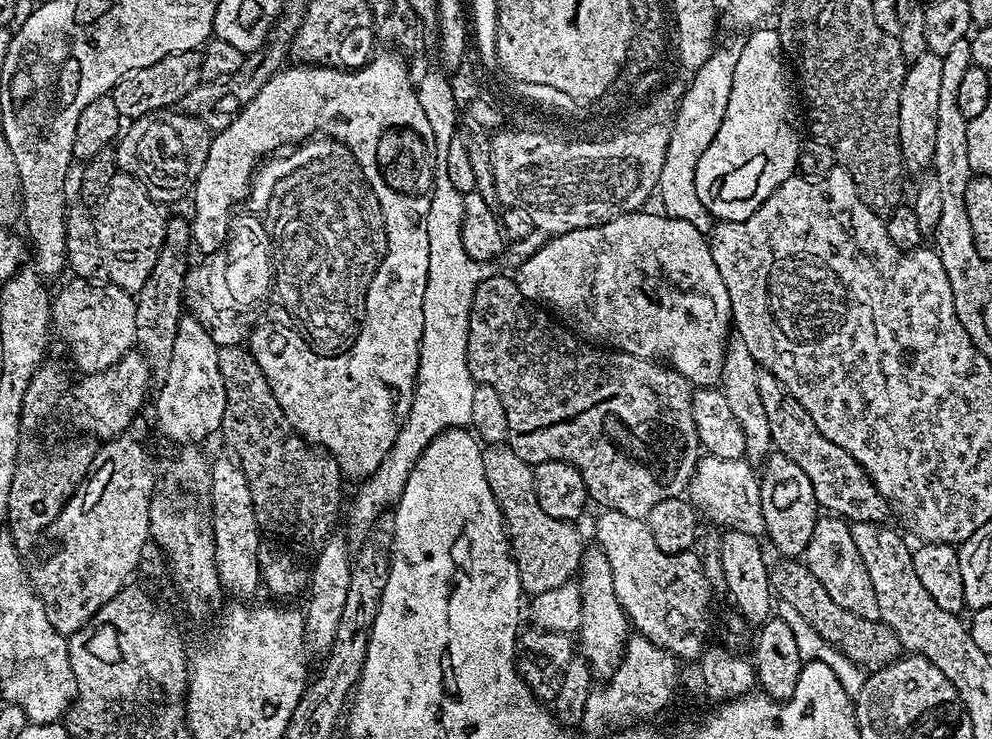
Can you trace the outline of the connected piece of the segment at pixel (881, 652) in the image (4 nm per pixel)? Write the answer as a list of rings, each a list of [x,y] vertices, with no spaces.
[[[780,558],[777,561],[776,565],[773,563],[768,569],[768,582],[775,599],[779,603],[789,603],[827,644],[869,673],[890,666],[900,659],[900,640],[894,630],[890,630],[890,626],[880,620],[867,620],[842,610],[842,606],[838,606],[838,602],[826,594],[826,586],[822,586],[822,582],[818,582],[818,578],[814,578],[814,574],[808,571],[807,563],[796,558]]]

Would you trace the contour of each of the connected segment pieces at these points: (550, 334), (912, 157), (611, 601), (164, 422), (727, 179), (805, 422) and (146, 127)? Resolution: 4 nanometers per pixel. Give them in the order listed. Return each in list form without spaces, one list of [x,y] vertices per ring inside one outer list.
[[[488,274],[474,290],[474,298],[470,306],[468,365],[470,374],[477,384],[494,386],[494,390],[498,390],[498,398],[502,402],[502,410],[506,410],[506,422],[508,423],[506,443],[509,448],[514,450],[514,454],[518,454],[518,458],[522,458],[522,462],[533,466],[551,460],[570,462],[578,470],[578,474],[582,474],[582,482],[586,482],[589,497],[593,501],[597,500],[601,504],[599,506],[601,509],[621,512],[626,514],[626,518],[644,520],[650,514],[650,510],[654,510],[654,506],[658,506],[658,502],[666,502],[666,498],[685,495],[688,483],[692,481],[692,476],[696,473],[696,463],[700,461],[702,455],[700,439],[696,433],[694,414],[692,413],[694,388],[682,374],[678,374],[667,363],[647,360],[629,352],[609,350],[604,346],[593,346],[569,331],[563,323],[553,319],[543,307],[526,299],[522,290],[518,290],[515,279],[511,275],[492,276],[492,274]]]
[[[926,51],[916,62],[908,64],[902,94],[898,94],[898,138],[904,166],[909,173],[923,173],[932,166],[935,143],[938,142],[938,97],[942,90],[943,61],[942,56]]]
[[[592,546],[588,553],[578,560],[578,583],[582,594],[582,620],[578,633],[578,652],[583,658],[593,677],[607,678],[614,674],[624,657],[624,648],[628,645],[630,625],[628,616],[614,594],[614,574],[610,572],[610,562],[598,546]]]
[[[190,314],[181,315],[178,322],[174,358],[170,358],[170,370],[159,388],[156,424],[162,435],[183,446],[204,442],[200,440],[219,433],[222,414],[226,410],[226,386],[222,382],[222,370],[218,370],[218,348],[214,338],[210,338],[202,324]]]
[[[760,26],[749,31],[752,33],[749,34],[748,41],[739,45],[738,66],[734,66],[734,86],[730,86],[730,102],[726,102],[726,118],[722,118],[722,126],[718,126],[718,134],[714,134],[714,142],[710,142],[710,146],[706,146],[706,150],[702,150],[702,158],[698,158],[698,170],[696,171],[698,198],[702,202],[702,206],[706,206],[706,210],[717,221],[733,220],[734,222],[742,222],[746,218],[750,218],[750,214],[754,214],[754,210],[758,210],[762,206],[762,202],[766,202],[766,198],[770,198],[770,194],[774,194],[777,186],[789,180],[797,171],[796,163],[798,162],[802,136],[796,133],[796,108],[792,105],[792,88],[788,85],[787,74],[784,73],[784,64],[786,68],[784,47],[780,45],[779,31],[775,27],[764,27],[768,26]]]
[[[761,371],[758,378],[758,394],[762,397],[762,407],[766,409],[766,419],[770,422],[772,447],[781,452],[790,462],[794,462],[810,478],[810,486],[814,486],[814,498],[821,509],[835,514],[849,522],[861,520],[871,524],[887,521],[890,505],[865,472],[862,465],[842,446],[830,442],[814,426],[814,418],[806,414],[802,402],[795,400],[774,374]]]
[[[179,110],[153,112],[129,124],[115,145],[117,169],[140,181],[159,204],[171,206],[184,195],[185,199],[195,189],[202,166],[206,166],[213,132],[198,118]]]

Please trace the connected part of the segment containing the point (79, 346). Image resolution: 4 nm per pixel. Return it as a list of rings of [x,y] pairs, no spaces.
[[[79,278],[69,279],[69,284],[60,293],[51,297],[52,328],[64,339],[72,360],[81,368],[81,373],[104,372],[114,362],[122,359],[127,352],[133,351],[136,344],[136,327],[134,326],[134,310],[136,301],[133,293],[122,290],[111,282],[93,282]]]

